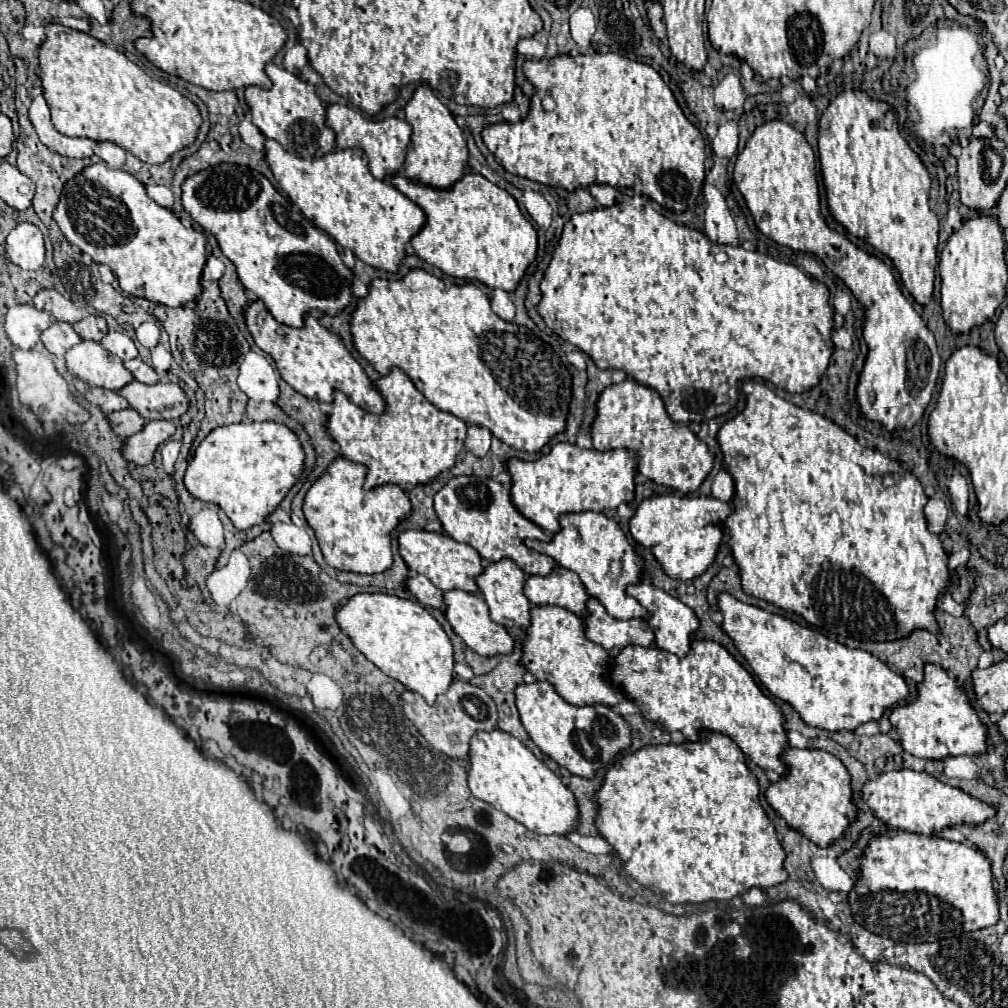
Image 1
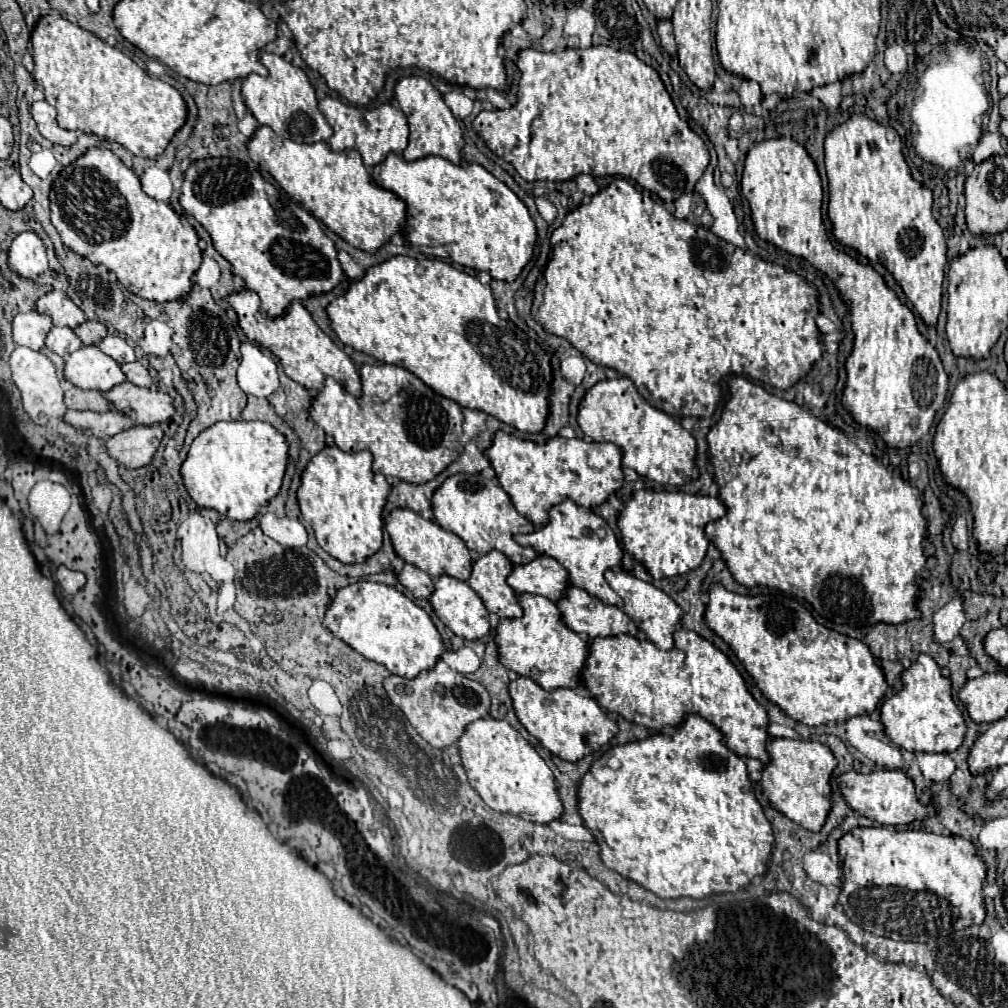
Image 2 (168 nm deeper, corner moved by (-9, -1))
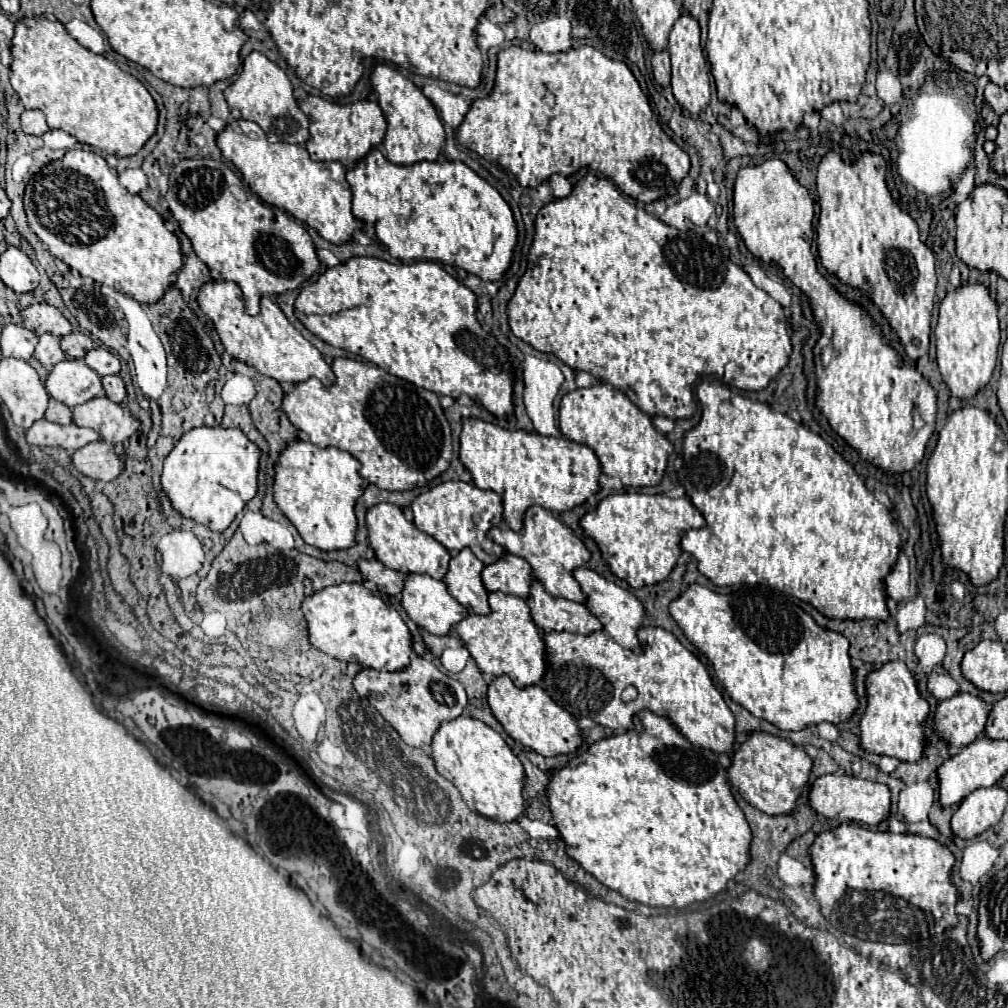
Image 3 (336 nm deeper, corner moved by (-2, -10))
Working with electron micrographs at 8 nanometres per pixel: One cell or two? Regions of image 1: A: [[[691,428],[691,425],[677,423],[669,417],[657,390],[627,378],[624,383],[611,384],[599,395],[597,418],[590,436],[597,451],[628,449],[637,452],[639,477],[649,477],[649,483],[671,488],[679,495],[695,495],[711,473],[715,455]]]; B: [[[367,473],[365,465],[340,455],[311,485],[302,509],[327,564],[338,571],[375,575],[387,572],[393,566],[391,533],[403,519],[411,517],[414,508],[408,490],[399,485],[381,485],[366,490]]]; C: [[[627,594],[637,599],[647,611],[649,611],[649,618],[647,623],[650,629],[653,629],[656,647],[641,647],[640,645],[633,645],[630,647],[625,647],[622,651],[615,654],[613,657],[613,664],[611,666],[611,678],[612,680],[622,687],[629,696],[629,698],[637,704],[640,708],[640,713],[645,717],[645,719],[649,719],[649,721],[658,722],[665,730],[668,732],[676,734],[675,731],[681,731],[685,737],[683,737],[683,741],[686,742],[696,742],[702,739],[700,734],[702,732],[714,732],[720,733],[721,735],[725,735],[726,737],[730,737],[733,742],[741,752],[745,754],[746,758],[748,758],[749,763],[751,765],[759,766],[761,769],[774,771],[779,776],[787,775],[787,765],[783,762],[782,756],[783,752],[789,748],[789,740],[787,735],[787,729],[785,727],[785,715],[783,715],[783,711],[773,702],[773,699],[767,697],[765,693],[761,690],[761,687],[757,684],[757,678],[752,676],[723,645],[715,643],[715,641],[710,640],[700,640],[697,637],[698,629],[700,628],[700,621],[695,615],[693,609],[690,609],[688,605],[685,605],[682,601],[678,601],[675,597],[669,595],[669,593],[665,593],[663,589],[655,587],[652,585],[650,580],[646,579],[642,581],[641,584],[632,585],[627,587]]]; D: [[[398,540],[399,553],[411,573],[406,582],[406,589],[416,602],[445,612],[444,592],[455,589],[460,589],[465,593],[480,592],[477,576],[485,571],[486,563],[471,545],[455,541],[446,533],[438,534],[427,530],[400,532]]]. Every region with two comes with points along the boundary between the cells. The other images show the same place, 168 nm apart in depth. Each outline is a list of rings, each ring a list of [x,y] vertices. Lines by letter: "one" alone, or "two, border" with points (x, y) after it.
A: one
B: one
C: two, border (696, 636), (691, 641), (689, 652), (683, 657), (679, 657), (658, 646), (656, 647)
D: two, border (411, 574), (419, 573), (426, 576), (443, 592)

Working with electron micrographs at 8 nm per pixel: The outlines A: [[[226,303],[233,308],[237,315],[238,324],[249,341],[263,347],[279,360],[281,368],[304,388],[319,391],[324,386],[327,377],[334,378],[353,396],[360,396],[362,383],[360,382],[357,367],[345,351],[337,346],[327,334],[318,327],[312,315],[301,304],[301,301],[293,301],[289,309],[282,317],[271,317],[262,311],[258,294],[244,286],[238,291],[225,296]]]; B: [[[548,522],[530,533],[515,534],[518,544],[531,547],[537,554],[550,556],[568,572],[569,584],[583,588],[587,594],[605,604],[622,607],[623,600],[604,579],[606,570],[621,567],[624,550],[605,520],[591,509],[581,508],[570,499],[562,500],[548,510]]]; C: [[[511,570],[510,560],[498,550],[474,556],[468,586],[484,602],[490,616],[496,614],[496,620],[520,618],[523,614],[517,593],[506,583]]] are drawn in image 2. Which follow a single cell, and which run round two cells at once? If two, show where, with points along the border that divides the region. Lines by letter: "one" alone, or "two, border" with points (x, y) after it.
A: one
B: one
C: one

